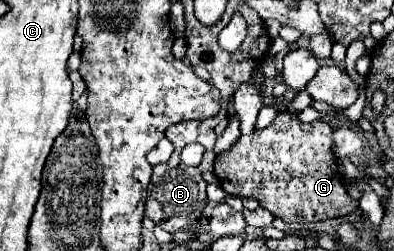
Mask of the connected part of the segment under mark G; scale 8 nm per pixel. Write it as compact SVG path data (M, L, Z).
M280 112L269 127L255 133L259 135L259 139L237 139L231 149L215 157L213 173L225 193L235 197L253 197L261 203L261 207L269 209L275 217L283 219L285 223L325 221L333 217L345 217L359 209L359 201L349 197L345 189L345 177L341 175L337 157L331 151L333 129L327 121L317 119L313 123L301 123L289 113Z

